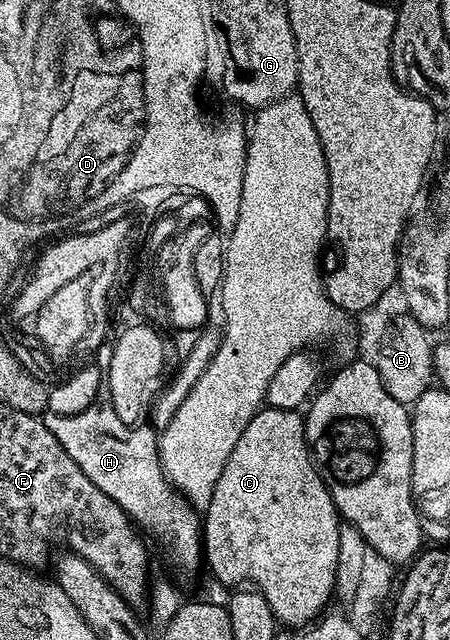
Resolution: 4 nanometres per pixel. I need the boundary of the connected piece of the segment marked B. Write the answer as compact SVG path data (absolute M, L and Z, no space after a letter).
M362 312L359 320L358 357L369 362L379 373L381 384L393 398L404 406L414 402L432 385L434 381L434 347L429 342L428 331L408 312L401 312L380 324L373 330L371 312Z

